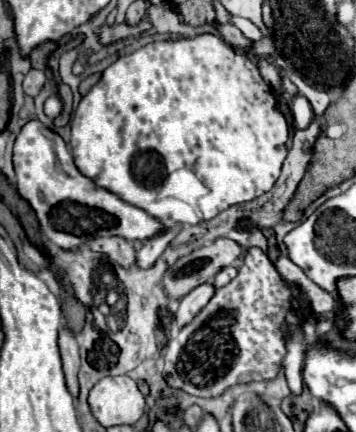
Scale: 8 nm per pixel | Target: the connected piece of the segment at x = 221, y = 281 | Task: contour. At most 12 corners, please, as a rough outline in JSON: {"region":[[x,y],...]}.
{"region":[[226,266],[212,280],[214,288],[226,286],[236,274],[234,266]]}

